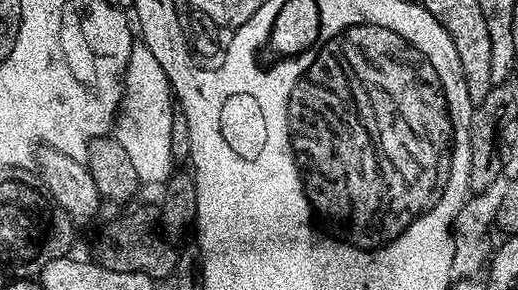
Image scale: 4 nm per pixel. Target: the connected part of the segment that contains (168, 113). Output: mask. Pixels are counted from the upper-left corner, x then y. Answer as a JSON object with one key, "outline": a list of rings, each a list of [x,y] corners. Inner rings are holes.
{"outline":[[[135,44],[126,61],[122,100],[116,113],[116,137],[132,159],[132,168],[136,168],[139,183],[162,184],[170,177],[175,165],[172,154],[172,122],[175,115],[176,99],[164,68],[160,68],[156,56],[146,45]]]}

